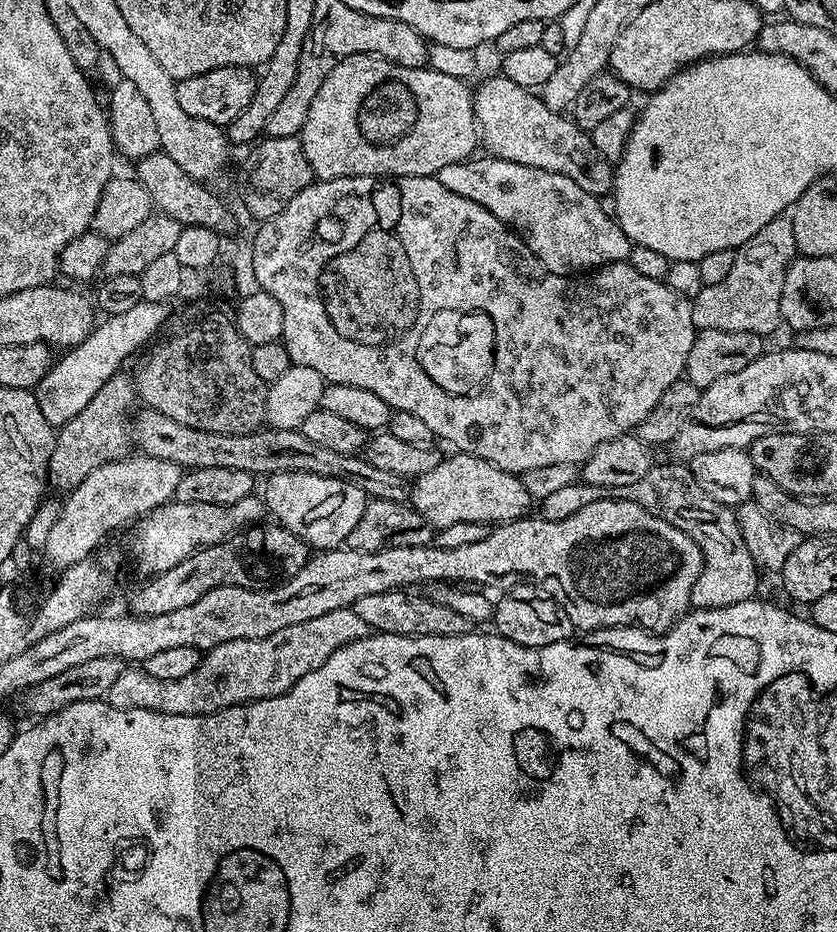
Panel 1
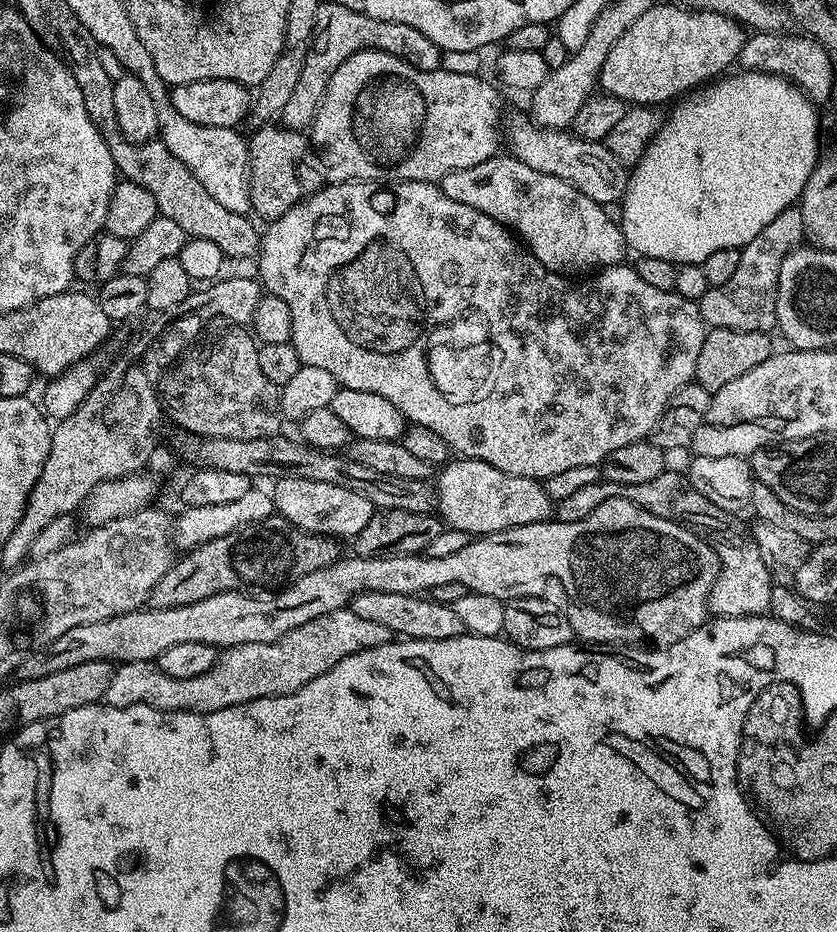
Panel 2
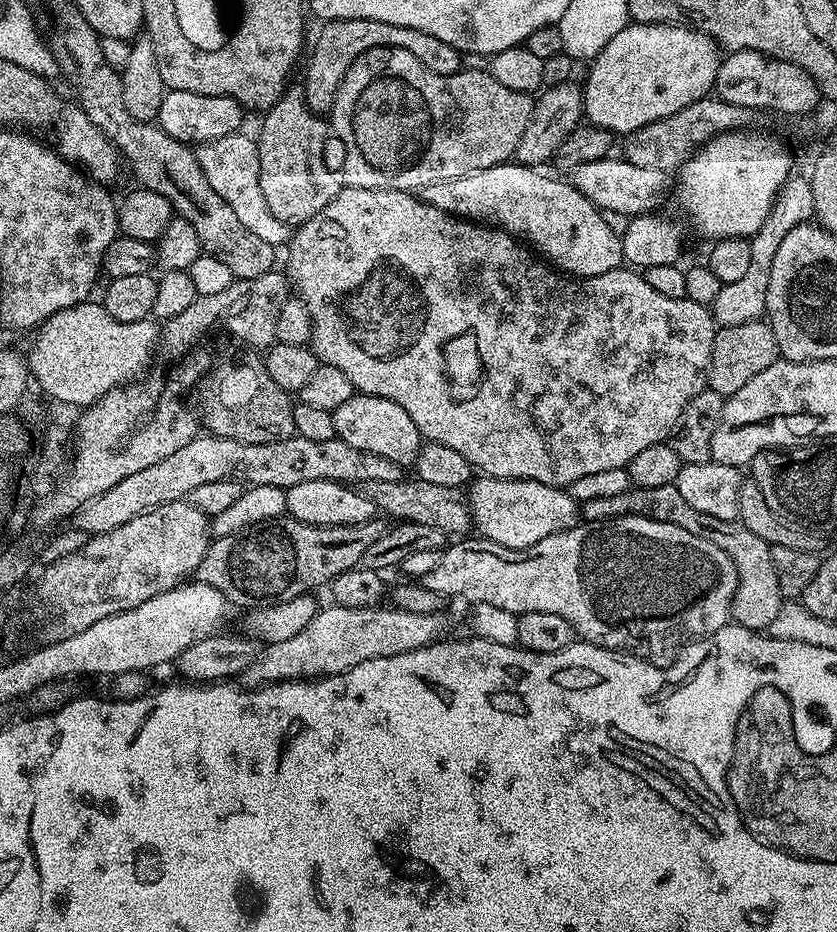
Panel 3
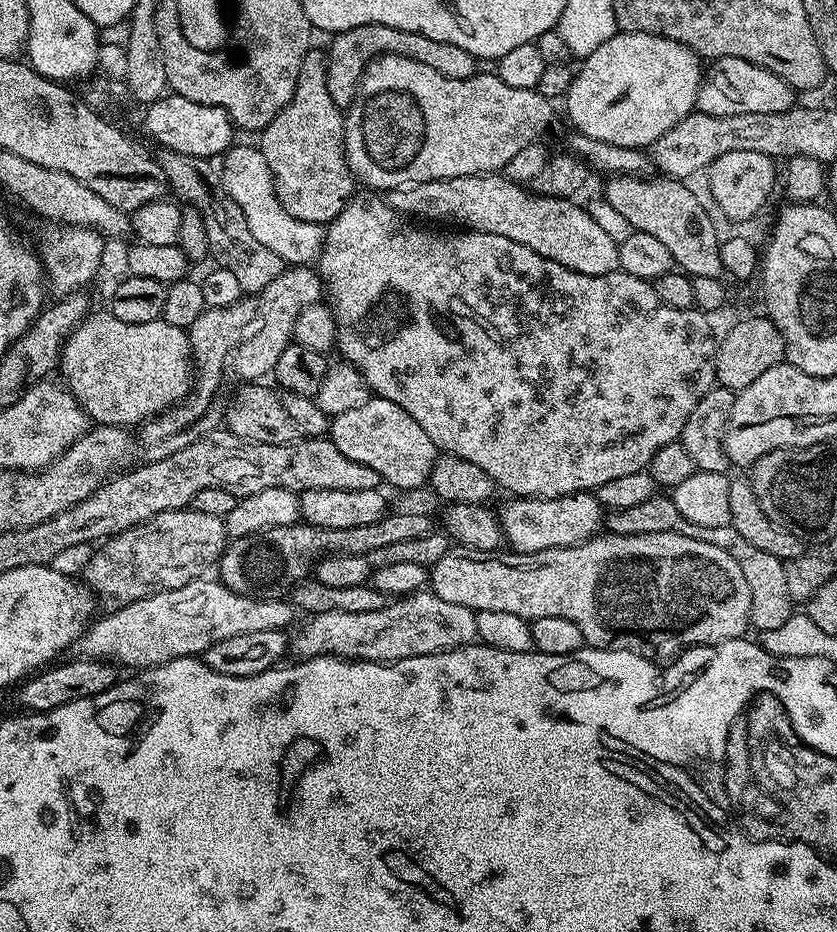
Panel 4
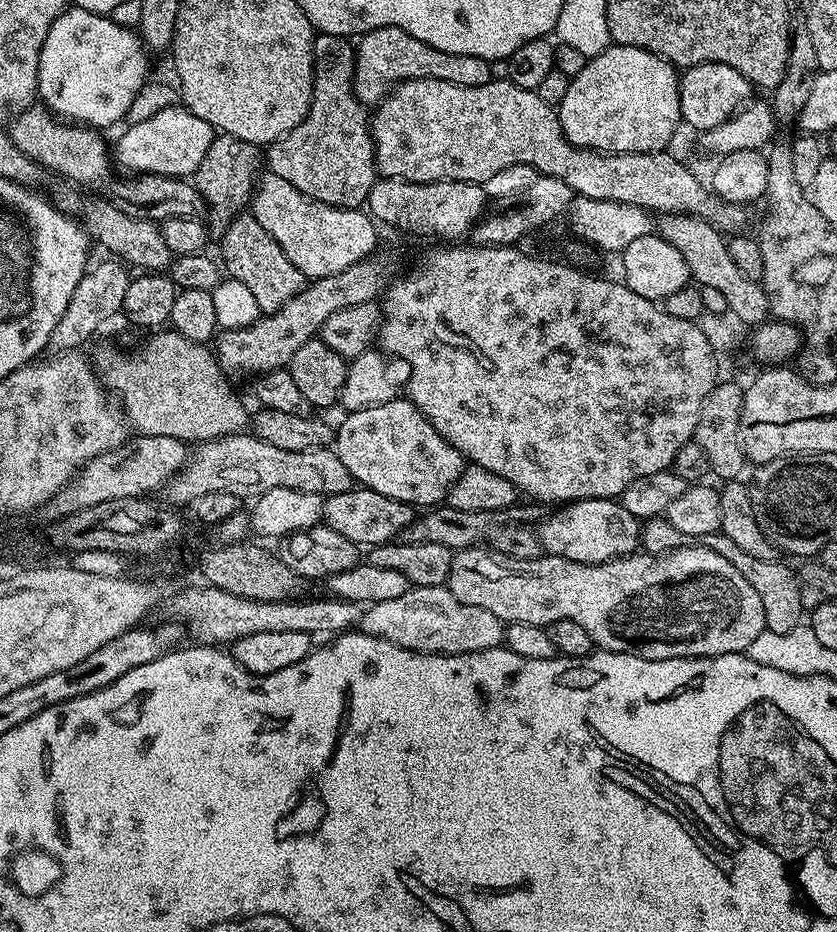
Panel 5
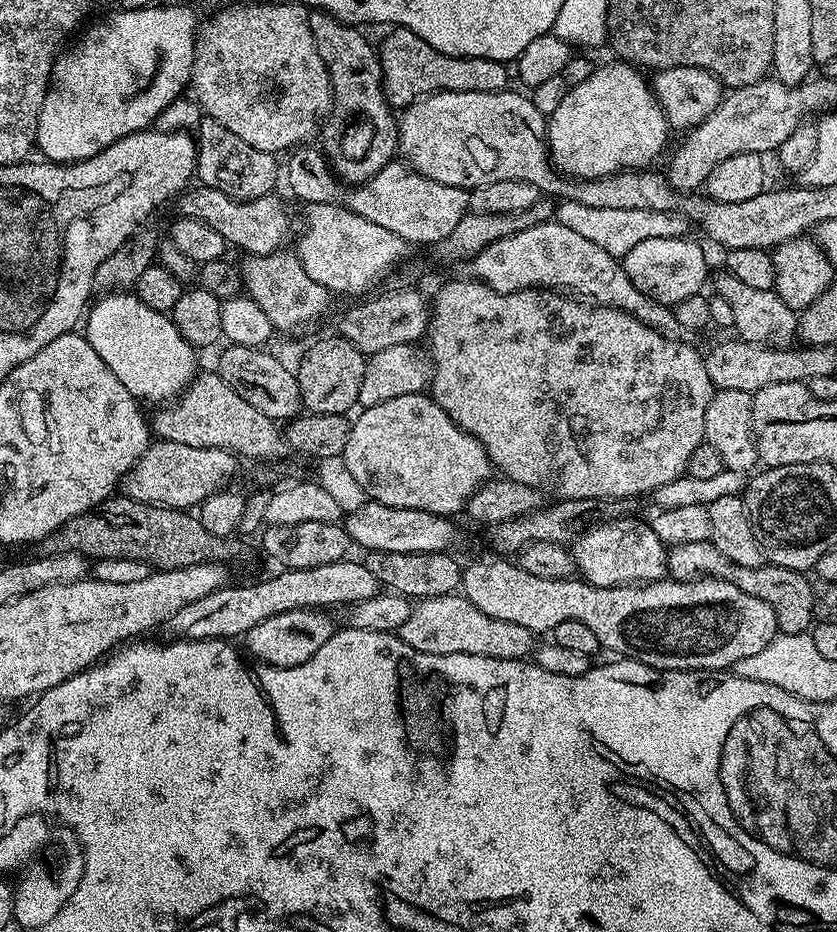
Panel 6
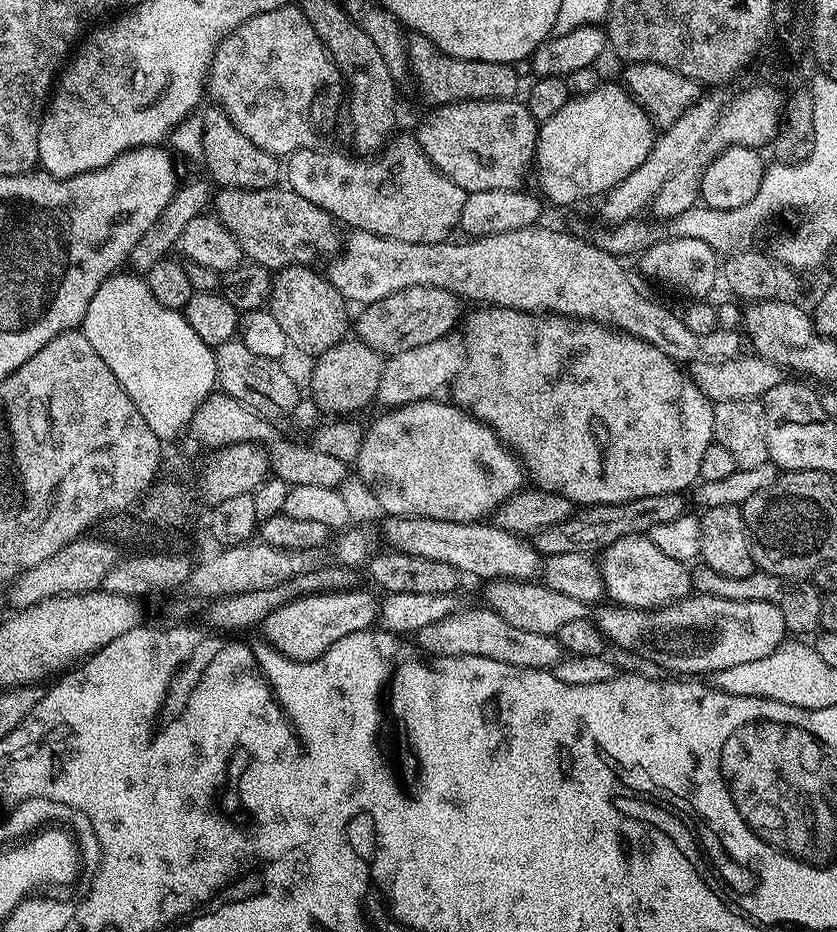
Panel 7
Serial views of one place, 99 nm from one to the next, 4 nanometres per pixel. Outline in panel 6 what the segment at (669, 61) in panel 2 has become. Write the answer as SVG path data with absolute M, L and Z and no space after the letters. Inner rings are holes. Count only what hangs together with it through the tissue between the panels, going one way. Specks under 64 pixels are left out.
M627 62L615 63L593 67L590 78L569 88L558 110L547 117L548 155L558 172L573 179L597 180L603 176L613 176L615 172L643 169L651 165L648 163L663 150L670 135L664 111L660 109L645 73Z

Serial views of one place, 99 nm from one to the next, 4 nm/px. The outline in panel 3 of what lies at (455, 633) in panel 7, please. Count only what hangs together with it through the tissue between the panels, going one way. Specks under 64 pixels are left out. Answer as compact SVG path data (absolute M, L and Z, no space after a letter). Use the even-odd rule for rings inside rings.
M393 606L331 607L321 607L316 617L306 622L306 626L302 626L302 630L294 634L294 638L261 647L256 653L256 661L242 673L243 683L248 686L263 686L340 676L343 672L351 672L354 666L362 662L413 652L425 648L427 644L437 643L445 635L444 616L439 612L414 614Z

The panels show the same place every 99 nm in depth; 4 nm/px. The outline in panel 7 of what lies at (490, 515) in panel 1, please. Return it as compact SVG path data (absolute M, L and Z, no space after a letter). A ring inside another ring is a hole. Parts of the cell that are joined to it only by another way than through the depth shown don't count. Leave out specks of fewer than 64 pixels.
M647 535L627 536L605 548L598 560L604 578L607 597L613 605L622 608L655 610L669 608L693 595L692 574L689 565L662 554Z

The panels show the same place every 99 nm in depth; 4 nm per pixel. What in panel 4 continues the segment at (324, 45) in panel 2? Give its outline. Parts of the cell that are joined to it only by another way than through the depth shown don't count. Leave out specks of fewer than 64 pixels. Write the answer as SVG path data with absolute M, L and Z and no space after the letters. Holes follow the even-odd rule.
M367 24L354 26L354 30L335 33L331 37L332 45L326 48L328 61L328 89L330 98L342 110L347 109L356 97L356 89L360 86L360 76L372 60L380 56L401 56L414 58L414 62L422 62L422 66L430 66L430 70L438 70L438 74L446 74L446 78L465 80L477 75L477 59L462 46L450 46L450 42L434 42L434 38L426 38L426 34L418 34L410 30L398 30L394 26Z

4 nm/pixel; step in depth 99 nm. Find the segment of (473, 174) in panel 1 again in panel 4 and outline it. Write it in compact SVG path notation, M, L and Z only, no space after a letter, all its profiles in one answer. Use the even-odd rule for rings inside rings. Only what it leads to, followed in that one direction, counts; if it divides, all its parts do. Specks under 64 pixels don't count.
M503 174L459 176L407 184L404 188L391 189L386 199L395 212L402 212L409 218L419 218L424 222L441 220L444 226L514 238L514 242L530 246L530 250L542 254L542 258L550 258L558 262L558 266L566 266L578 274L597 276L620 268L619 243L610 238L598 222L594 222L587 207L579 208L572 198L542 196Z

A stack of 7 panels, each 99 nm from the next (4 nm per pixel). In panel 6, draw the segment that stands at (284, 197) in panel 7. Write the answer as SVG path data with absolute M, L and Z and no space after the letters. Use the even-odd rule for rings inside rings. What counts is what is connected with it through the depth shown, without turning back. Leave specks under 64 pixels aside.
M196 186L185 191L179 197L180 216L193 216L198 222L206 222L222 234L225 245L242 248L242 252L251 256L265 256L271 252L281 251L288 240L288 231L292 228L292 220L288 217L288 208L279 200L276 194L254 198L253 200L238 200L228 197L222 190Z

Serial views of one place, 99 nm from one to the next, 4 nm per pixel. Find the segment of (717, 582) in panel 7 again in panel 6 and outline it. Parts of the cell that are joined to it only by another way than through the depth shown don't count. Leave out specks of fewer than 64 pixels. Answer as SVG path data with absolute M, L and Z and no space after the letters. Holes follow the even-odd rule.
M711 540L702 542L682 542L671 545L667 549L667 575L674 580L698 580L712 576L715 580L725 580L738 590L746 590L746 594L754 594L754 598L762 598L770 610L774 610L777 629L783 634L805 634L813 627L814 594L812 580L803 572L795 572L777 564L763 563L758 566L738 566L717 550Z

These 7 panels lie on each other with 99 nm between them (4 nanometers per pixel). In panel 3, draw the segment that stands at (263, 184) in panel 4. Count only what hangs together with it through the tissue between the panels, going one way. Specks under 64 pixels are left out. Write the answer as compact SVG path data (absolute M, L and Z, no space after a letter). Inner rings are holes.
M238 131L226 138L208 140L199 145L195 149L198 166L202 166L206 182L214 186L214 194L218 194L218 198L226 202L234 214L238 214L242 226L246 226L250 234L255 234L257 238L262 238L262 242L270 242L274 246L287 245L290 239L289 225L270 214L270 206L266 206L266 198L262 195L256 140L244 135L243 131Z

